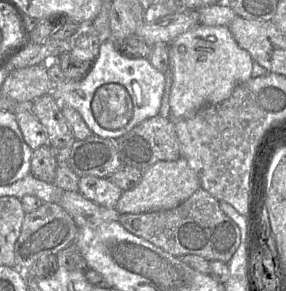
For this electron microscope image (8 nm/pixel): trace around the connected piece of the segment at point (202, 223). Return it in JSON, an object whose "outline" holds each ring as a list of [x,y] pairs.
{"outline":[[[199,188],[175,208],[140,214],[120,214],[118,221],[130,233],[175,256],[199,255],[228,263],[240,244],[239,227],[220,209],[219,201]]]}

